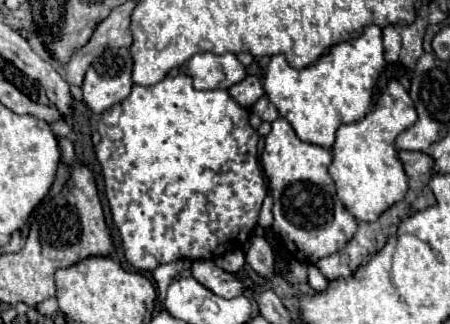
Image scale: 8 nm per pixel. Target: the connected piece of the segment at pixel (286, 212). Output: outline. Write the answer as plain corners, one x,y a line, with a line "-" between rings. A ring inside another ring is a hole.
275,119
271,123
271,133
265,137
261,165
269,179
273,197
273,231
279,233
299,261
315,263
321,257
337,253
357,231
355,217
345,209
335,193
335,183
327,173
329,163
331,151
327,147
301,141
285,119

